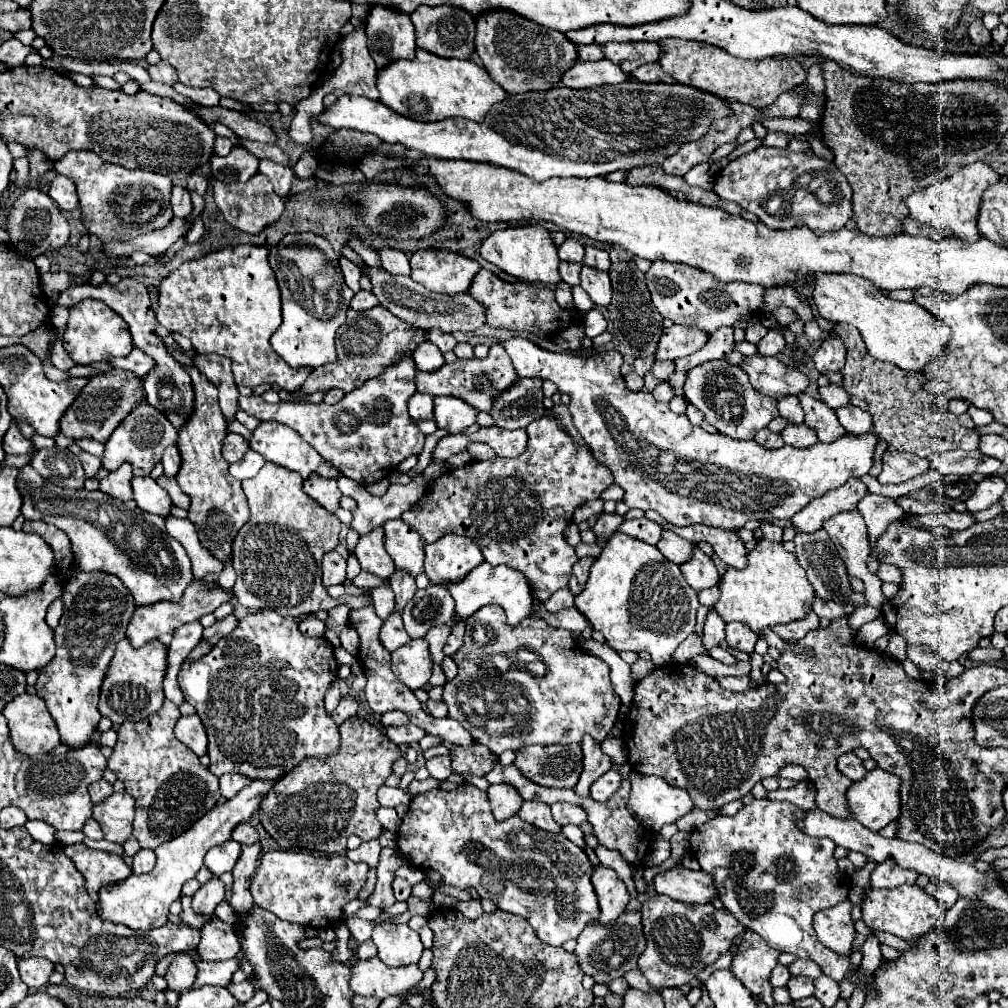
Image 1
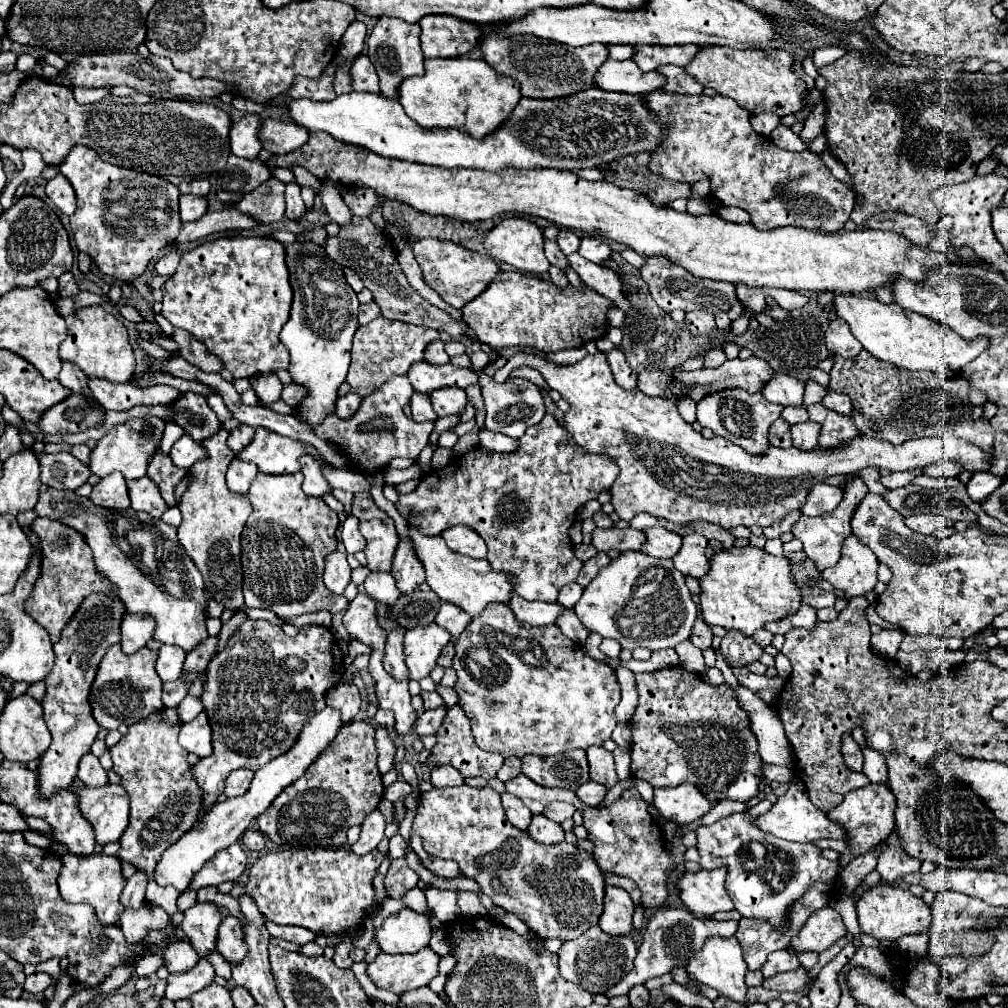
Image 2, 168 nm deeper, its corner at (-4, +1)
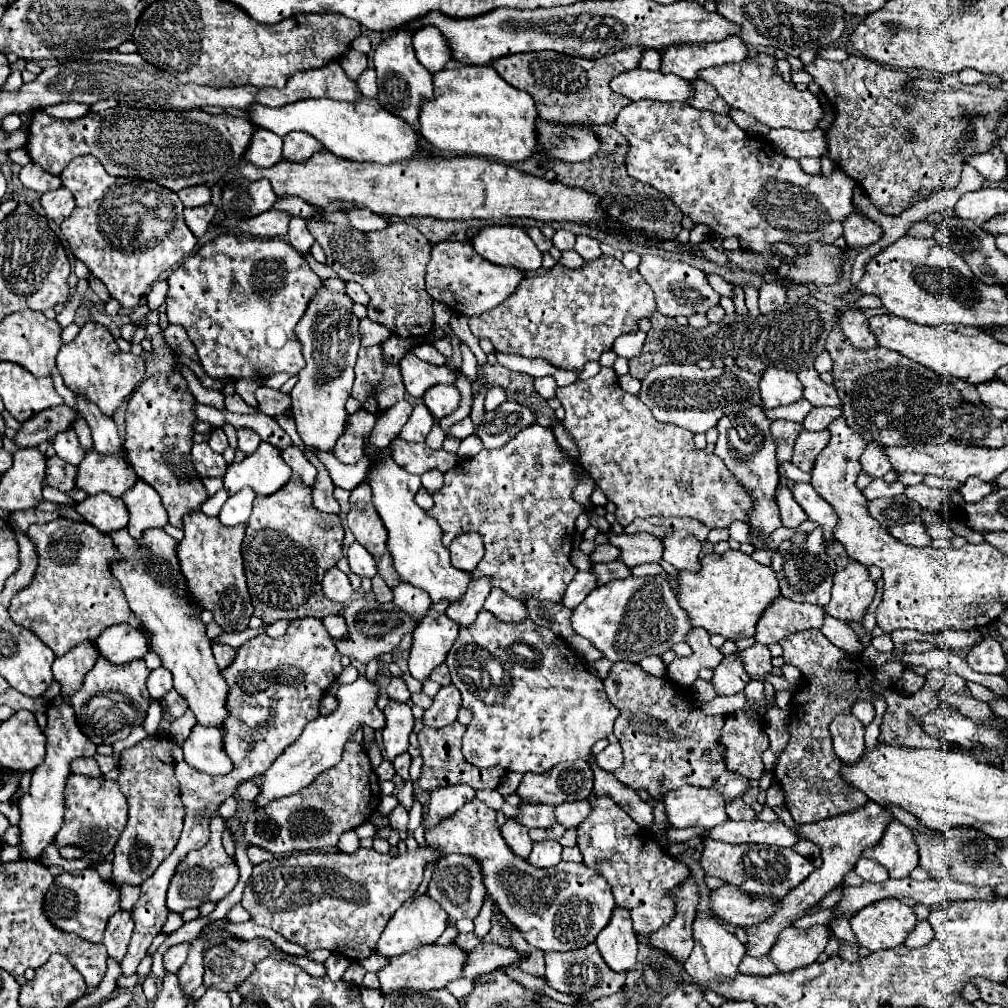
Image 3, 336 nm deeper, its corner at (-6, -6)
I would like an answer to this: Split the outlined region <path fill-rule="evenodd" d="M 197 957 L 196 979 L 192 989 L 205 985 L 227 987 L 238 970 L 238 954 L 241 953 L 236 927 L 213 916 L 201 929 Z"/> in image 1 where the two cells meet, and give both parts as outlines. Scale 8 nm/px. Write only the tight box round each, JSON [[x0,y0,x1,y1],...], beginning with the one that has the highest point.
[[195,916,241,962],[192,957,238,989]]

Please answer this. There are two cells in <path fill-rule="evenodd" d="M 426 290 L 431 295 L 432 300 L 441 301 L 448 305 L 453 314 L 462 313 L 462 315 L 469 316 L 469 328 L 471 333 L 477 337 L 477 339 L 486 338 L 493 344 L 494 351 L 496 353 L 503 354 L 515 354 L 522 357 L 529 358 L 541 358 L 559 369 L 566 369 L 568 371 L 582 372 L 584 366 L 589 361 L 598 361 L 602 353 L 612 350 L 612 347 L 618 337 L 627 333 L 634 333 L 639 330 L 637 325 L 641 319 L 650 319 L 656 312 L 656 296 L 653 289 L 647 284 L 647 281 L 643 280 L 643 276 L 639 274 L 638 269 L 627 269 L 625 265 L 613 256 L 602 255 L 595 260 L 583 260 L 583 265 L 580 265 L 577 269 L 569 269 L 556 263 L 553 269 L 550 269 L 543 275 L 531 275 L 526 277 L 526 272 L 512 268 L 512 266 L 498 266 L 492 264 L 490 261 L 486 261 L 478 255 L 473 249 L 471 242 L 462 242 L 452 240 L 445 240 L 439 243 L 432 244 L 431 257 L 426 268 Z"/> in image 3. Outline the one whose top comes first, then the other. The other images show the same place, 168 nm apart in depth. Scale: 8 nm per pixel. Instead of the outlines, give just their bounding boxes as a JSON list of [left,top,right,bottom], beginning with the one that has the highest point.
[[426,240,526,317],[468,255,655,373]]

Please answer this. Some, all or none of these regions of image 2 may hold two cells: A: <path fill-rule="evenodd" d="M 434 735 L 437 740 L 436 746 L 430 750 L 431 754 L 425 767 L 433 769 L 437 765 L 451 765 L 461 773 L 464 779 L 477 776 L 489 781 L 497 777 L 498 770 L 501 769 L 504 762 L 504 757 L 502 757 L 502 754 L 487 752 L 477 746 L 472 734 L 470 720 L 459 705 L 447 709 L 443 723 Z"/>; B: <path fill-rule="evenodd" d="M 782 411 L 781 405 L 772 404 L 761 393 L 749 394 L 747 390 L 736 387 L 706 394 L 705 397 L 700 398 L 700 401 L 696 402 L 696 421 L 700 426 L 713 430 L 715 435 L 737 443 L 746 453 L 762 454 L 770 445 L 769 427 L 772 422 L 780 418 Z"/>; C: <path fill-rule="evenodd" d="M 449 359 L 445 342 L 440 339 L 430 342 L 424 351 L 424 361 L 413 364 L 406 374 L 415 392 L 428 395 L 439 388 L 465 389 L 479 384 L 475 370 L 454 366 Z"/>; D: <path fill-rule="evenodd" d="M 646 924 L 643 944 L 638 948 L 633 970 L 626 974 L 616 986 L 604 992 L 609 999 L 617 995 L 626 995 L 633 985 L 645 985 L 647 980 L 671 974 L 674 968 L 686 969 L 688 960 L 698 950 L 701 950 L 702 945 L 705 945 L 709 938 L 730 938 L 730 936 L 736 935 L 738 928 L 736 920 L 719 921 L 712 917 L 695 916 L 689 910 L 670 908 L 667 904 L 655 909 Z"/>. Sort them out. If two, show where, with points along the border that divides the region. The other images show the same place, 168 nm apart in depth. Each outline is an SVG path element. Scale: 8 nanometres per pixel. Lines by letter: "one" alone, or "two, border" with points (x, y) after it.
A: one
B: one
C: two, border (423, 361), (434, 365), (449, 362)
D: one

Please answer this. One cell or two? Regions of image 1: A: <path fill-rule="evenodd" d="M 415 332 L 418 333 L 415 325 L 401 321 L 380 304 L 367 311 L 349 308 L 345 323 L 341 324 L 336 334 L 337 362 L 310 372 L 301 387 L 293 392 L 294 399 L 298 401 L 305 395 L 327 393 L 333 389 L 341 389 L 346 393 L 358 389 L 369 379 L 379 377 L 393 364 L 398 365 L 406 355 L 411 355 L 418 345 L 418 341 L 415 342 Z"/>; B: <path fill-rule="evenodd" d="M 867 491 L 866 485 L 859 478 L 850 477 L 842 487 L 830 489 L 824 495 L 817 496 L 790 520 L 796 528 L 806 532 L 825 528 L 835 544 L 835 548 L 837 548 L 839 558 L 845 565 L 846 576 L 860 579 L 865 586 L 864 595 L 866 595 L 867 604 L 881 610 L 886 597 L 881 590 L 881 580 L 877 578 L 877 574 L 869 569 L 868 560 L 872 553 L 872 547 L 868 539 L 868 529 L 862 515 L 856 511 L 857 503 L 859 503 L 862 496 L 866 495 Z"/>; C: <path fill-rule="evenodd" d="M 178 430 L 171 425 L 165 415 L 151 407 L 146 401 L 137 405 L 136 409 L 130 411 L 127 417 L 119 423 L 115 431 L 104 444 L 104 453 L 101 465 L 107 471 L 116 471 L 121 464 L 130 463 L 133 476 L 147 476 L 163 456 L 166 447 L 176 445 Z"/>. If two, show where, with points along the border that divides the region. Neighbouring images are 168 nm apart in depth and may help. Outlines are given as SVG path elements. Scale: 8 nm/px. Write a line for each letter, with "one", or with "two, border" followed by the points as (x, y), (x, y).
A: one
B: two, border (855, 510), (845, 510), (834, 514), (822, 525), (823, 527)
C: one

